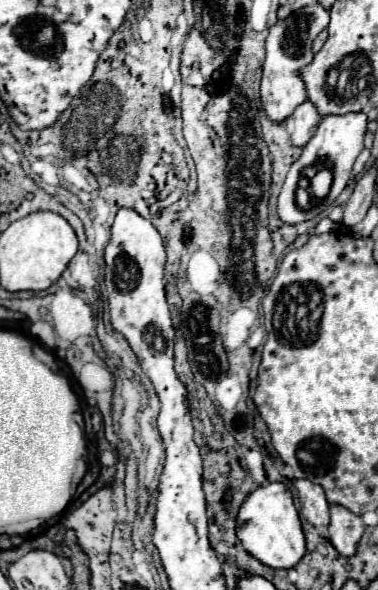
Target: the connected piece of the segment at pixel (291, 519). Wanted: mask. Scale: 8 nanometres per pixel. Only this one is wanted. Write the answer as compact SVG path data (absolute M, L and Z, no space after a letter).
M282 483L260 485L244 499L236 515L236 535L248 555L272 569L290 569L306 553L302 521L294 507L290 489Z

